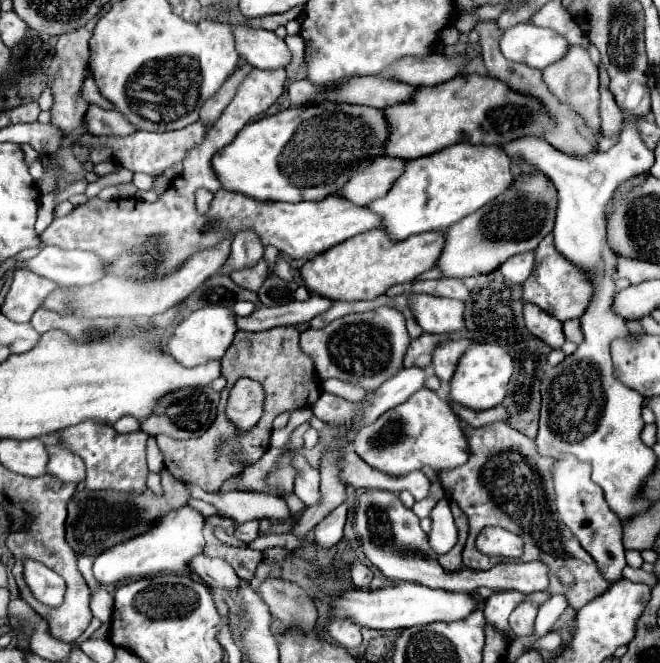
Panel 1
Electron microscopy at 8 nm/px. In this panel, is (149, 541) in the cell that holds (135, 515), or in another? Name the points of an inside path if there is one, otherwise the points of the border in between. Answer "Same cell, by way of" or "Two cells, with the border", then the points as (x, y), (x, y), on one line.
Two cells, with the border (119, 543), (147, 532), (156, 518), (166, 514)

